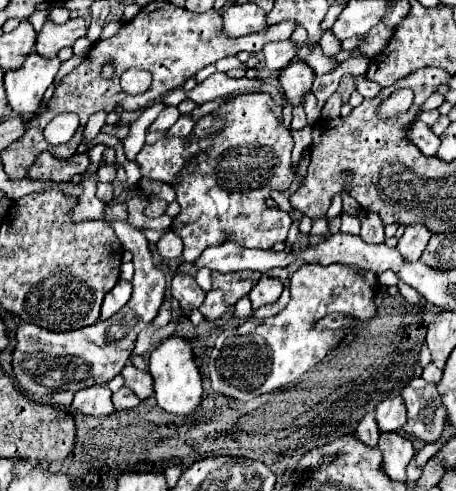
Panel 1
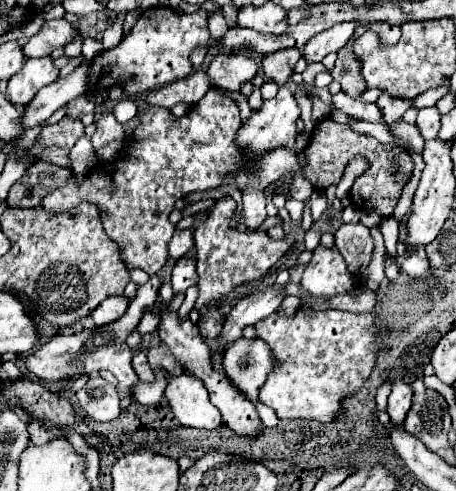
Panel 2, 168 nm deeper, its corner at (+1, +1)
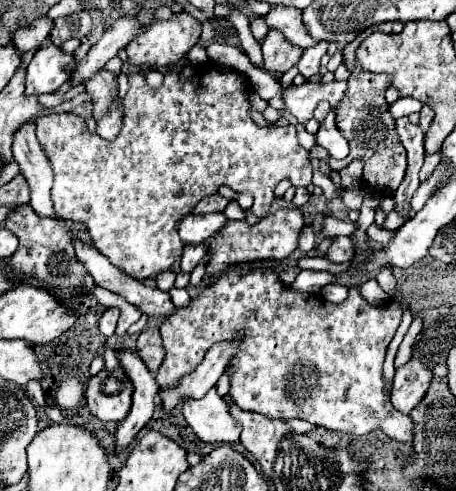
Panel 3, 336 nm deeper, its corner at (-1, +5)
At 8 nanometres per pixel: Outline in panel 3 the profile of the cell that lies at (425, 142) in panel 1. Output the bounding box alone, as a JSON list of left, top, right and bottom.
[284,81,346,125]

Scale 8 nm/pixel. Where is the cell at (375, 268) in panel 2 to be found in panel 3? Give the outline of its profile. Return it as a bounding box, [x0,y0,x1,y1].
[358,279,388,305]

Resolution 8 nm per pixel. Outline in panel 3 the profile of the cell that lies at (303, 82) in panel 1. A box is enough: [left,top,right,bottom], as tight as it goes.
[262,29,302,73]

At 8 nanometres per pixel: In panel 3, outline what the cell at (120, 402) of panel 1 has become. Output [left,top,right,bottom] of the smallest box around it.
[156,269,414,443]

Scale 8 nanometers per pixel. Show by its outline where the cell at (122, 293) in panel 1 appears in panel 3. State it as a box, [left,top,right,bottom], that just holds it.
[100,307,120,337]

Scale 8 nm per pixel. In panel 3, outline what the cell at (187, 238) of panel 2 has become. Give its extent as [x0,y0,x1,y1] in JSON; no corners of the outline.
[180,213,226,243]

